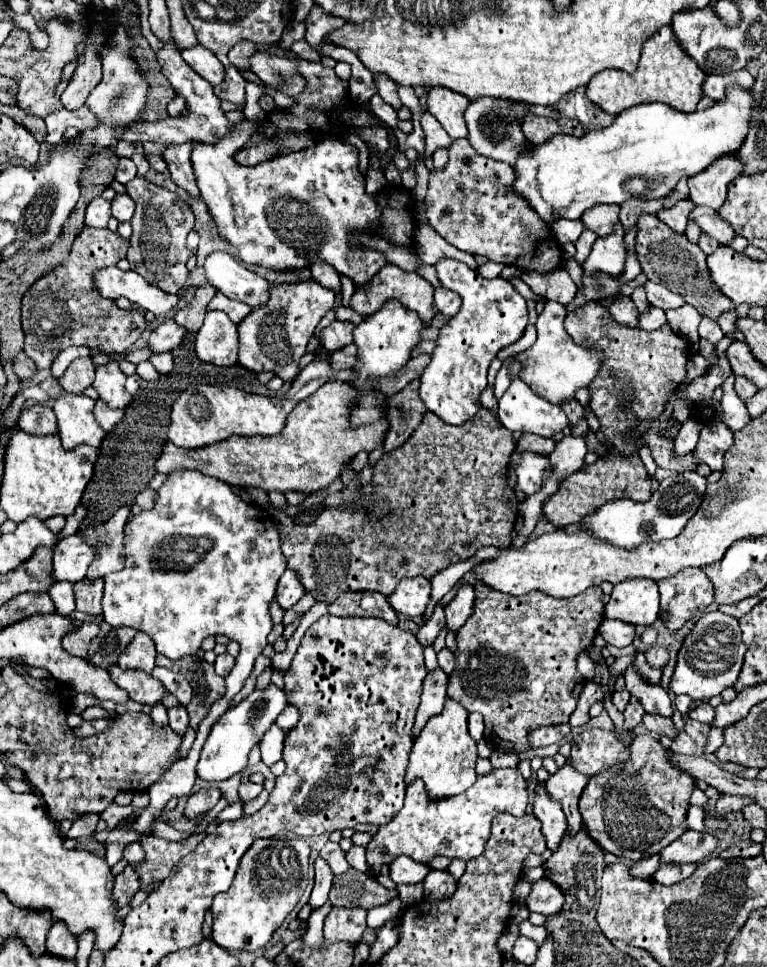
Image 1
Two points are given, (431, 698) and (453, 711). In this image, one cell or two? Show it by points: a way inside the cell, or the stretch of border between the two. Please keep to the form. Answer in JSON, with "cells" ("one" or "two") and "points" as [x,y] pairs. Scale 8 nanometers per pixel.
{"cells":"two","points":[[414,739],[420,735],[428,719],[441,713],[447,696]]}

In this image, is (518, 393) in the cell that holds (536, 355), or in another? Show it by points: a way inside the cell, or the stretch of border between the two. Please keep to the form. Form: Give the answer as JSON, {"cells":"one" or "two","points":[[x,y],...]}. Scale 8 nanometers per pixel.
{"cells":"two","points":[[519,358],[523,366],[520,372],[521,379],[532,388],[532,391],[538,397],[549,401],[552,405],[560,406]]}

